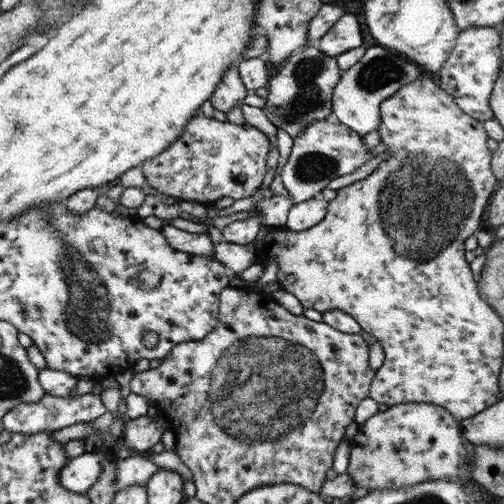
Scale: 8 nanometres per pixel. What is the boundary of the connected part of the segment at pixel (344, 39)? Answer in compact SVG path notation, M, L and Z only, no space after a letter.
M345 12L329 30L318 38L316 47L327 56L336 57L347 50L361 46L361 31L355 16Z

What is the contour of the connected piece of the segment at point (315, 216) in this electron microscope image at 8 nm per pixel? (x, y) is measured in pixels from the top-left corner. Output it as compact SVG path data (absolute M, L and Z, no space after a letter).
M316 197L301 203L292 204L283 228L292 232L308 230L323 219L327 206L328 202Z

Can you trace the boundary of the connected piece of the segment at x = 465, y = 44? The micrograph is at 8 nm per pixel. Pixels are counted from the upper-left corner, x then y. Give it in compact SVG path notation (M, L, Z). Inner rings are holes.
M469 26L459 30L455 44L438 70L439 88L457 104L459 110L479 122L493 119L489 108L489 93L501 68L499 27Z

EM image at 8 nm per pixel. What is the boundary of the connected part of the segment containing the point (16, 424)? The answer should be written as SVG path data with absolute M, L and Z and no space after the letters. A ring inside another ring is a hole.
M85 393L79 397L54 397L43 394L37 402L27 402L17 404L11 408L7 414L3 415L1 420L3 428L10 434L37 434L39 432L53 432L75 424L75 422L89 422L106 411L100 395Z

